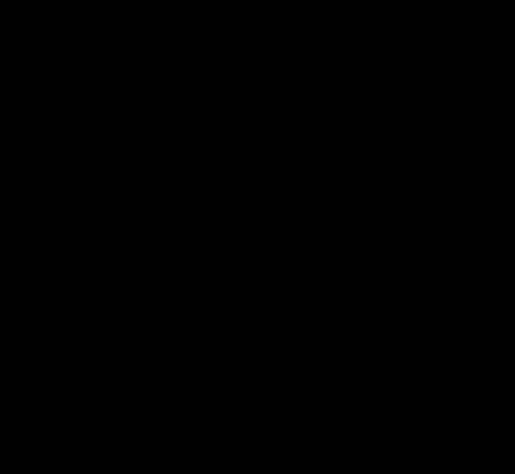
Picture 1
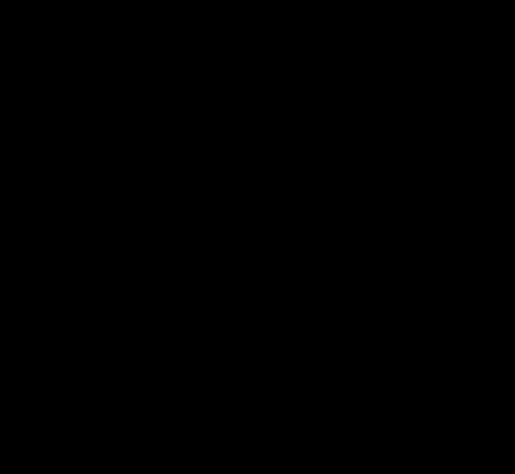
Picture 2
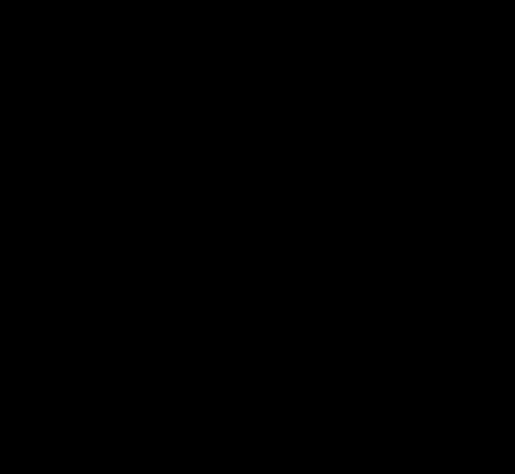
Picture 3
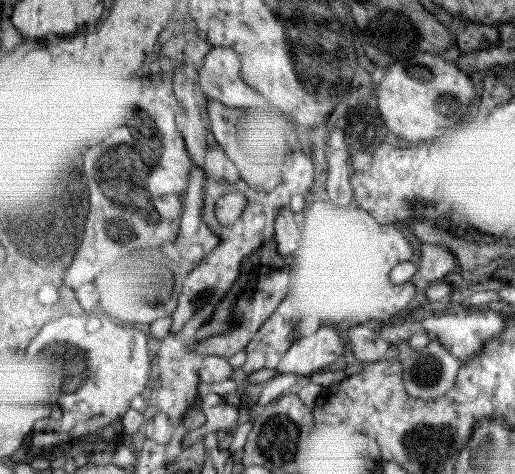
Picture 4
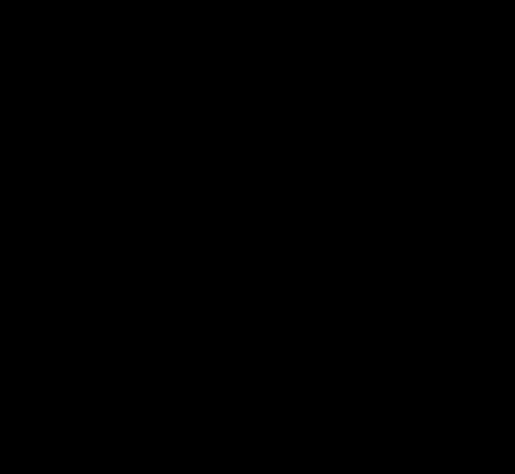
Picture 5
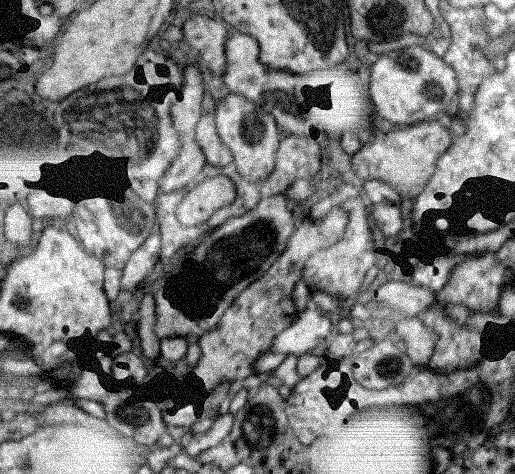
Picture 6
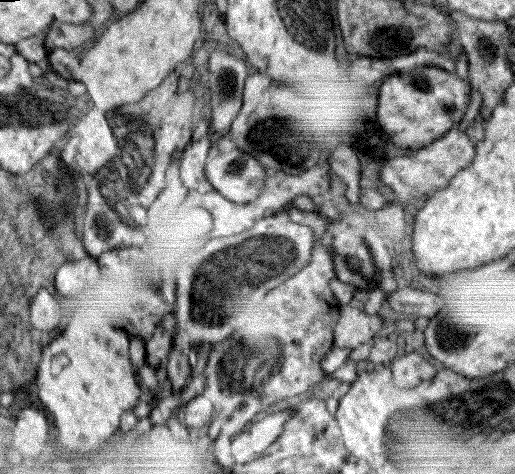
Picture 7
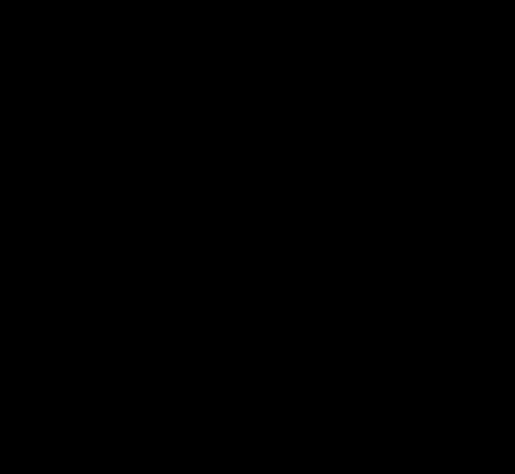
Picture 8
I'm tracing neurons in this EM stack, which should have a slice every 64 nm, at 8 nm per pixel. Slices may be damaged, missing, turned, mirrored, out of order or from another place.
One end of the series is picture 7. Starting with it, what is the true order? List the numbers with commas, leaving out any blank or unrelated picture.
7, 6, 4

